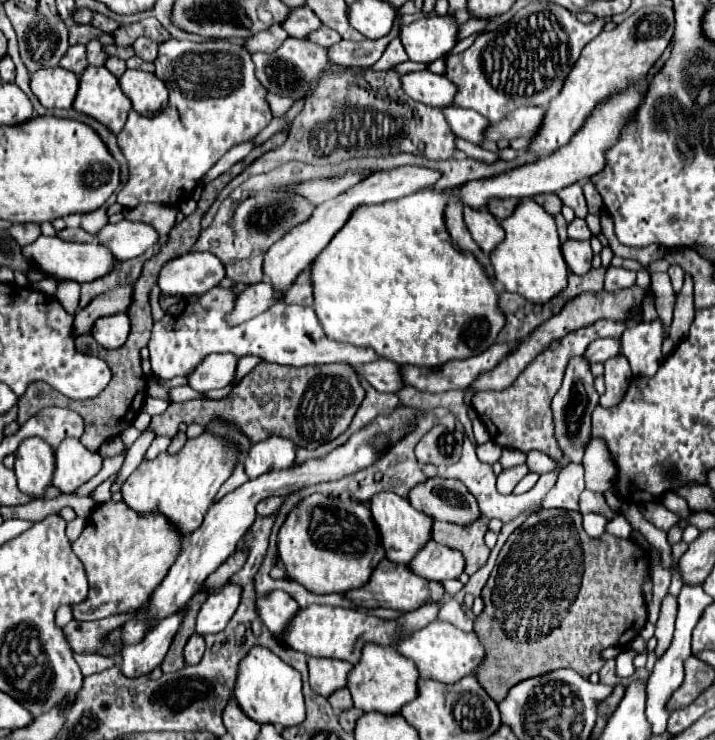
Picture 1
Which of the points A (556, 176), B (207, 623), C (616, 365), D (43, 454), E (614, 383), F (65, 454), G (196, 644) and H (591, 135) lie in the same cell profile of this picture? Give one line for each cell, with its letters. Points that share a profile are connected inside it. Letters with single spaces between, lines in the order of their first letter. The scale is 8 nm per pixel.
A H
B
C E
D
F
G

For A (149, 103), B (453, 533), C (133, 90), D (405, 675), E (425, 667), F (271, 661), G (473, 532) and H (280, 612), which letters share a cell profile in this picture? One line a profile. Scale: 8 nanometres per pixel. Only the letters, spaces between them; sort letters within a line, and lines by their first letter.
A C
B G
D
E
F
H

